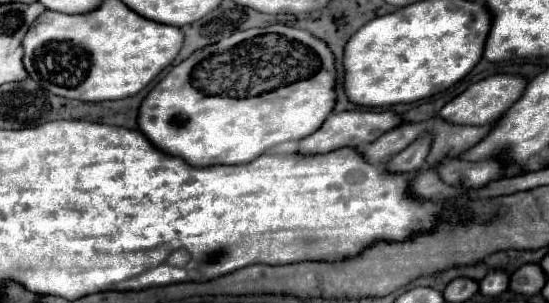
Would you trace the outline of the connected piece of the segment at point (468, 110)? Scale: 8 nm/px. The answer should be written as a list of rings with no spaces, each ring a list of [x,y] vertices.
[[[496,74],[496,76],[484,78],[476,84],[472,84],[466,92],[456,96],[454,100],[450,100],[440,110],[440,116],[448,122],[454,122],[454,124],[476,124],[476,126],[490,124],[490,122],[498,120],[516,100],[520,100],[526,86],[528,86],[528,80],[518,74]]]

